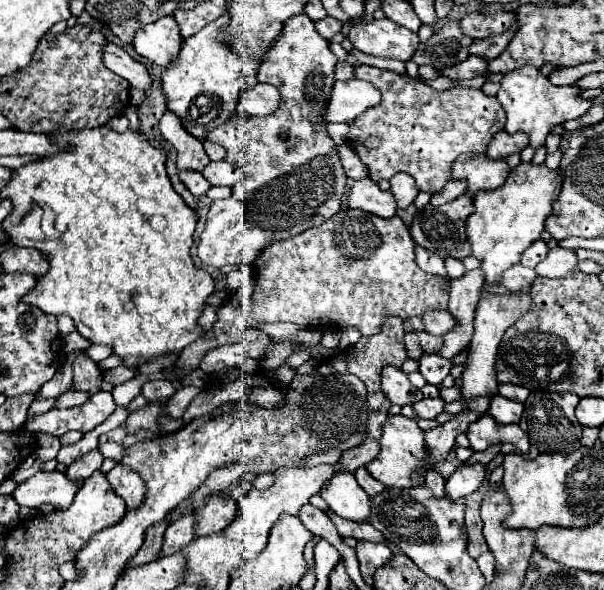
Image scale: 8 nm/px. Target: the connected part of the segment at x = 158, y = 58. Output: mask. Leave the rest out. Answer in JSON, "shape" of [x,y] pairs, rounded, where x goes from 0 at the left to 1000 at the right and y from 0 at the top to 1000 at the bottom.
{"shape":[[[273,27],[227,51],[220,81],[230,95],[243,98],[247,105],[280,112],[293,102],[300,88],[300,71],[303,64],[296,58],[293,37],[286,34],[286,27]]]}

